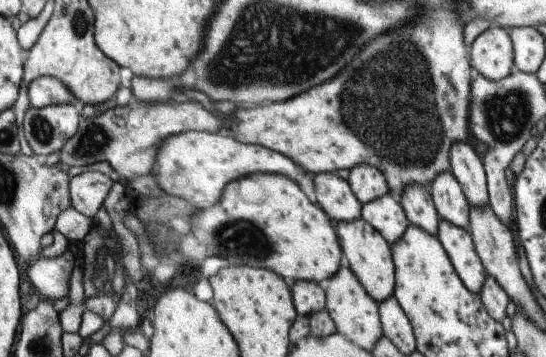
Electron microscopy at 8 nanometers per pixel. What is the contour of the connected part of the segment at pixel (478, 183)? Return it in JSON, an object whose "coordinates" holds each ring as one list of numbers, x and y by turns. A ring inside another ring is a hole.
{"coordinates":[[467,141,454,142,448,150,448,170,459,183,468,204,477,208,488,205,486,176,480,157]]}

